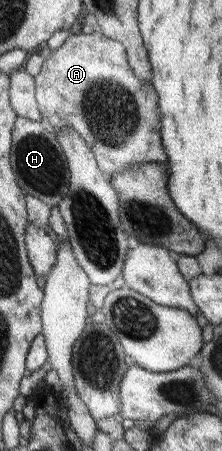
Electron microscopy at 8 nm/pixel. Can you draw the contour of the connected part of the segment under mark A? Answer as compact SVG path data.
M101 32L69 34L61 46L50 51L40 68L34 76L34 99L40 115L56 130L64 126L72 128L93 153L100 171L106 177L134 164L168 161L160 137L158 96L150 83L141 83L135 78L120 42L103 36Z

